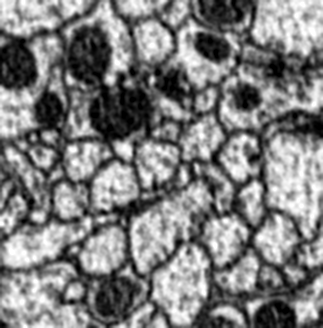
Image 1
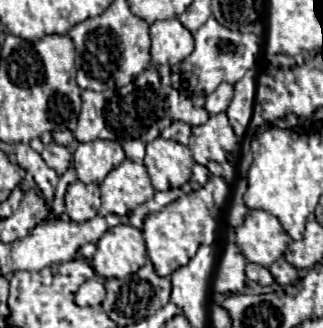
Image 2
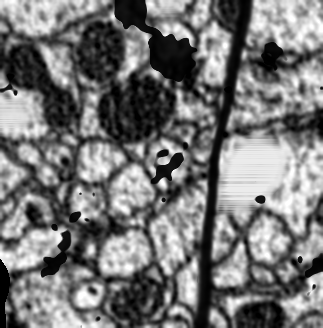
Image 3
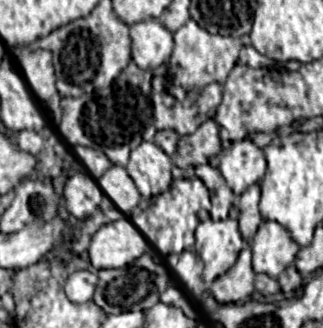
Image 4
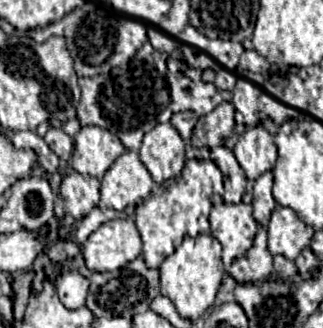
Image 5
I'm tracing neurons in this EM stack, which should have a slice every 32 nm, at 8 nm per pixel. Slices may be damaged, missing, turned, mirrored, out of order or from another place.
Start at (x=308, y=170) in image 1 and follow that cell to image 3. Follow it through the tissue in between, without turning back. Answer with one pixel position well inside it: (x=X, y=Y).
(x=298, y=166)

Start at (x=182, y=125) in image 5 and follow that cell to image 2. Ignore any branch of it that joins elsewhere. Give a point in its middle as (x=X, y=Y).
(x=181, y=133)

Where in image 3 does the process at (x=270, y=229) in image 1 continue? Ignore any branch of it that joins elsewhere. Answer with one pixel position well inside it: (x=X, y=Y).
(x=269, y=241)

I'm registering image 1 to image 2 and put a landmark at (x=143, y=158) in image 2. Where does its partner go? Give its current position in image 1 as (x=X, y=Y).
(x=133, y=157)

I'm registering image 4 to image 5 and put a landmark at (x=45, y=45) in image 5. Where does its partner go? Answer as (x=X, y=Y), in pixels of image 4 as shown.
(x=31, y=60)

